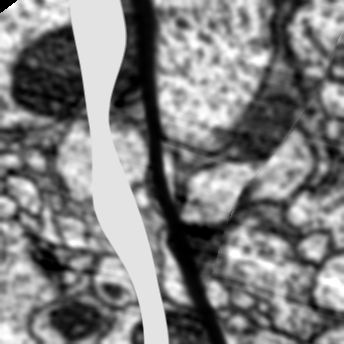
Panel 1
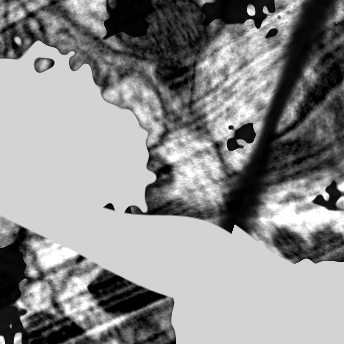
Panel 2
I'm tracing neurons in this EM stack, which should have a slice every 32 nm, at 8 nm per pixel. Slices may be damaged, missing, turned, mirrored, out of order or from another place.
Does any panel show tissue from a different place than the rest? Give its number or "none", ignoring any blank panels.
none

